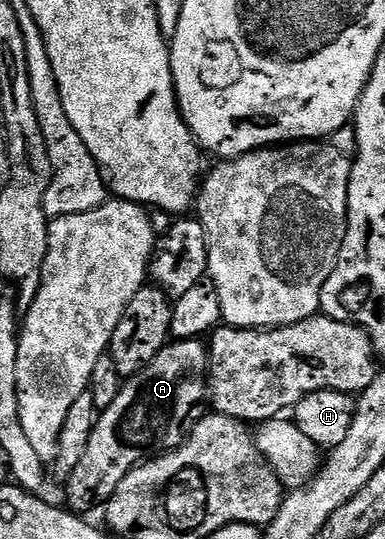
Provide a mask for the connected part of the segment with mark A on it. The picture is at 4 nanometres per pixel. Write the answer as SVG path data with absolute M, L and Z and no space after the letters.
M195 338L173 340L165 345L139 372L122 385L111 408L100 411L87 452L79 460L79 468L64 483L68 509L88 515L88 510L109 501L119 488L123 476L150 458L179 448L185 443L193 425L203 417L201 405L207 402L209 352L204 341Z

